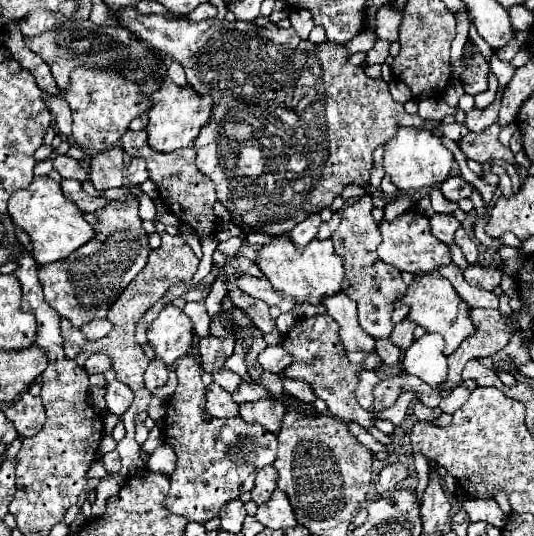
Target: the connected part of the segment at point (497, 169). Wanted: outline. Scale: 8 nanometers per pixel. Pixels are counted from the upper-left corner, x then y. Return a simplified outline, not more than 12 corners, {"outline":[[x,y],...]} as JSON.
{"outline":[[498,164],[492,172],[500,176],[498,184],[504,196],[512,196],[512,180],[508,172]]}

